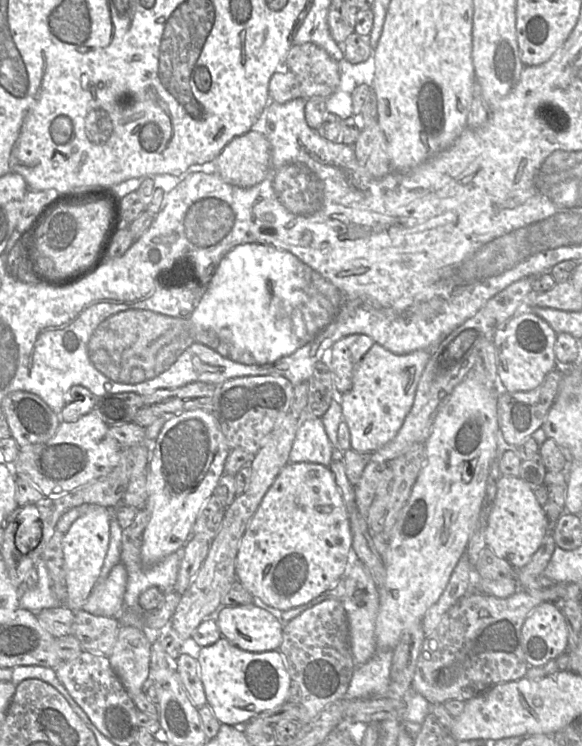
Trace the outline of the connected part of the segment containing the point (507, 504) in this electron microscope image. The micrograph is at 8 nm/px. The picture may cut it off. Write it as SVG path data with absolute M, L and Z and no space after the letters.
M500 475L496 482L495 502L488 518L487 546L518 571L530 562L546 534L546 517L534 491L520 477Z

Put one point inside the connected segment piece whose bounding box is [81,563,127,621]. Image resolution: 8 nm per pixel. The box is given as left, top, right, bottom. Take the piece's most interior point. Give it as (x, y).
(106, 599)

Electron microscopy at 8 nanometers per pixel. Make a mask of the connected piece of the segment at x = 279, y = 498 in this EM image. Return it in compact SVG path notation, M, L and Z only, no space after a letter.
M290 462L275 478L245 530L236 556L236 578L253 597L286 611L309 603L345 577L347 562L354 553L352 543L348 511L330 468Z

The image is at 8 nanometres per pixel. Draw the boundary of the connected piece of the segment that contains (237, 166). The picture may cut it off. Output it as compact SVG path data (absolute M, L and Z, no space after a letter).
M250 130L230 141L215 161L216 173L224 182L250 188L266 178L271 146L263 133Z

